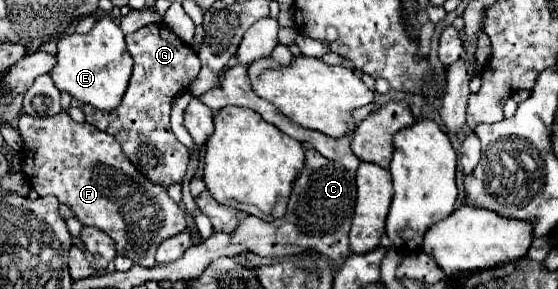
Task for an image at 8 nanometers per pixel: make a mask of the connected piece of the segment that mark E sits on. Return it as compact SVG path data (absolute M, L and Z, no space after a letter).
M110 16L100 18L88 34L64 36L58 42L58 64L50 72L54 86L60 92L70 94L80 104L90 104L98 110L114 110L122 102L132 74L132 56L126 50L124 34Z

